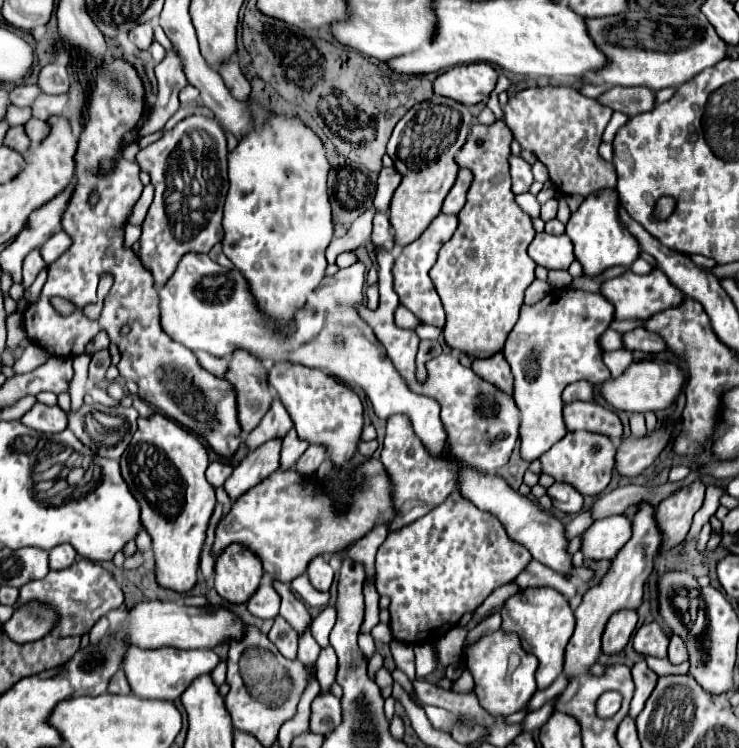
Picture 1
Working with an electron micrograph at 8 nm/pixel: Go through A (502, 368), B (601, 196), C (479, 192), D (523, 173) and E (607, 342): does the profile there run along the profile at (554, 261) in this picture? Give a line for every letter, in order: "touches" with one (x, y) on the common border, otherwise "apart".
A: apart
B: touches (572, 245)
C: touches (527, 250)
D: apart
E: apart

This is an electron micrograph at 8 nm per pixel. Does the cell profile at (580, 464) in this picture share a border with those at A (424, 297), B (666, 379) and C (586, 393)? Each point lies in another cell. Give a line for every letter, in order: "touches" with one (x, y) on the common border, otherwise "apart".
A: apart
B: apart
C: apart

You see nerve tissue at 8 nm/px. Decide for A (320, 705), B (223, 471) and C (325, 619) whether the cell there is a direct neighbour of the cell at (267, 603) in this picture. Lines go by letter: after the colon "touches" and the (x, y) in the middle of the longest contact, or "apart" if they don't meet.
A: apart
B: apart
C: apart

